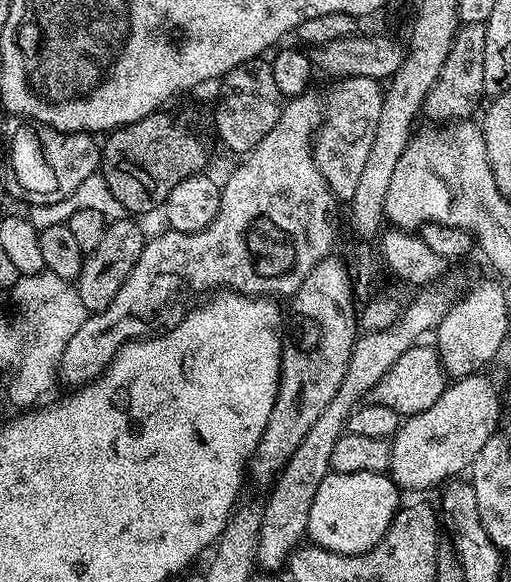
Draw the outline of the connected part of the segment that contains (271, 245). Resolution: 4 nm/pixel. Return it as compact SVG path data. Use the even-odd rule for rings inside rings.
M305 92L287 99L278 116L278 124L274 124L274 128L262 136L260 143L251 152L243 155L241 162L244 163L228 179L223 179L220 211L205 230L178 232L165 229L164 234L157 238L149 237L145 241L130 276L122 288L118 288L118 296L114 296L105 310L89 313L82 328L66 344L60 361L60 378L68 388L79 388L96 381L128 342L175 323L178 318L176 305L187 294L207 295L223 288L250 298L288 300L295 296L306 276L310 276L320 260L333 253L332 245L336 242L336 226L332 223L334 199L322 172L318 172L316 162L312 159L314 135L324 121L324 102L321 95L319 98L312 93Z

